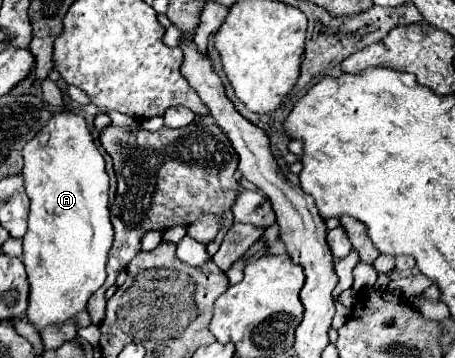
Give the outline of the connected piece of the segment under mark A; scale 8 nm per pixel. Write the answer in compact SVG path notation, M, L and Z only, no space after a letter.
M68 110L52 112L48 124L44 124L44 128L24 146L22 156L22 178L26 194L30 196L28 232L24 234L22 254L22 262L30 280L30 302L26 316L38 326L38 330L46 328L48 324L60 326L70 318L76 318L78 328L86 327L91 324L91 318L86 312L86 302L106 280L106 254L112 246L114 236L108 208L106 162L94 144L86 120Z

